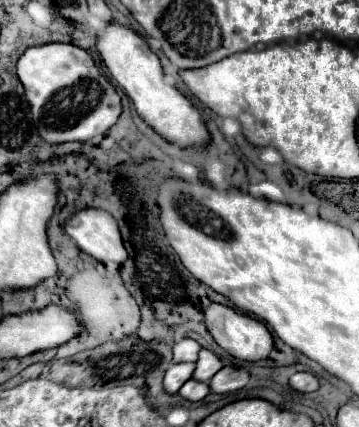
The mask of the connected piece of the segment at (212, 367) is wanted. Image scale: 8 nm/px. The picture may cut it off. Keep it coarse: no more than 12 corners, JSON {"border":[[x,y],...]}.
{"border":[[200,350],[194,380],[208,382],[222,362],[210,350]]}

